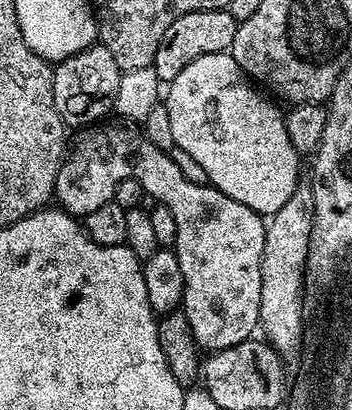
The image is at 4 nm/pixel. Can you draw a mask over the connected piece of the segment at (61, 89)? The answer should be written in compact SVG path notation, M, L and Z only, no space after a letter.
M98 43L69 59L58 62L53 69L53 103L61 115L64 126L91 127L102 122L106 118L103 116L107 112L109 114L112 112L120 72L112 53Z

